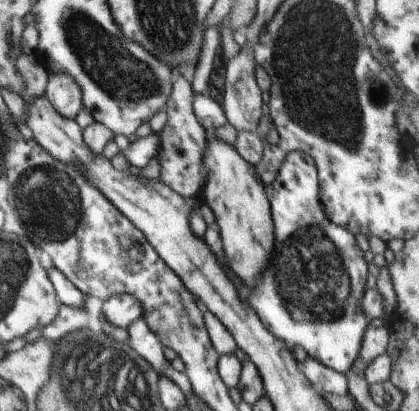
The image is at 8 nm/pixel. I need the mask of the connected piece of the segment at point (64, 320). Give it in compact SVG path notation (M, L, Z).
M64 303L60 304L55 319L43 328L41 337L51 339L51 341L60 341L69 332L82 329L87 324L88 319L87 307L73 309Z

